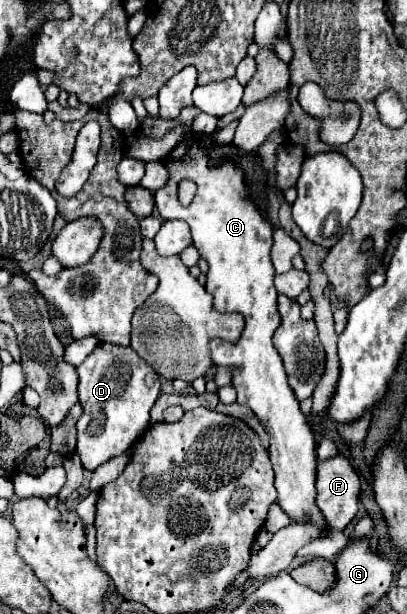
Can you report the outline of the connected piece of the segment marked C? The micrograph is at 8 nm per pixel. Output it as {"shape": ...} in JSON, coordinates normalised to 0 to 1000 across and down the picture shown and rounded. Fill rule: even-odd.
{"shape":[[[457,173],[447,176],[442,189],[428,195],[398,195],[393,189],[359,189],[334,212],[334,221],[344,225],[378,225],[393,228],[403,225],[413,215],[423,215],[437,205],[457,205],[462,212],[452,215],[452,221],[442,225],[442,231],[413,248],[403,270],[418,283],[413,296],[388,306],[378,313],[378,329],[383,339],[393,345],[393,352],[403,358],[452,358],[462,362],[467,375],[472,375],[472,391],[477,401],[486,404],[491,417],[511,427],[516,440],[511,440],[511,456],[506,456],[506,472],[526,482],[526,505],[531,508],[590,508],[604,518],[604,534],[595,541],[595,550],[580,560],[565,560],[555,554],[526,550],[516,554],[516,586],[526,596],[570,596],[570,629],[585,638],[585,655],[609,661],[614,668],[624,668],[624,674],[634,678],[634,684],[644,687],[649,700],[663,710],[663,749],[673,759],[673,772],[678,772],[678,798],[683,798],[683,824],[708,837],[713,847],[722,850],[767,850],[776,853],[791,866],[806,863],[806,850],[796,847],[791,834],[781,831],[771,808],[776,808],[776,762],[781,762],[781,743],[776,743],[776,710],[767,707],[767,697],[752,684],[752,678],[737,671],[732,651],[722,648],[717,632],[708,629],[703,619],[703,606],[693,596],[693,583],[683,580],[673,560],[668,560],[668,544],[673,537],[688,531],[688,511],[683,511],[683,476],[673,469],[673,433],[663,423],[663,404],[668,404],[668,381],[673,371],[668,365],[649,355],[649,349],[639,345],[639,339],[629,336],[629,329],[614,319],[614,306],[604,300],[604,280],[580,267],[580,264],[545,264],[541,270],[516,270],[516,254],[511,244],[477,225],[472,215],[472,199],[477,192],[491,186],[491,179],[482,173]],[[447,293],[467,293],[482,300],[482,319],[462,336],[447,336],[432,322],[432,309],[437,300]]]}

